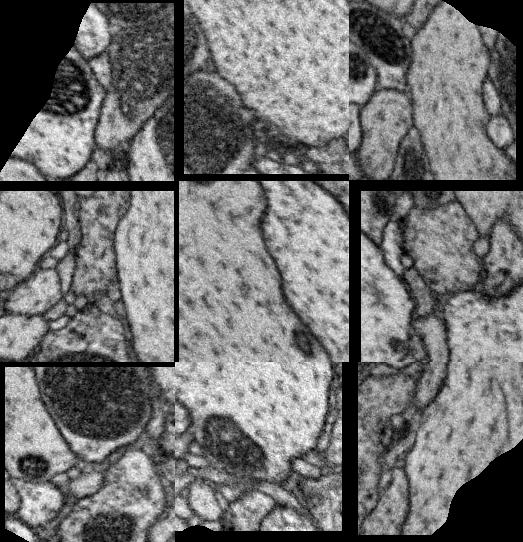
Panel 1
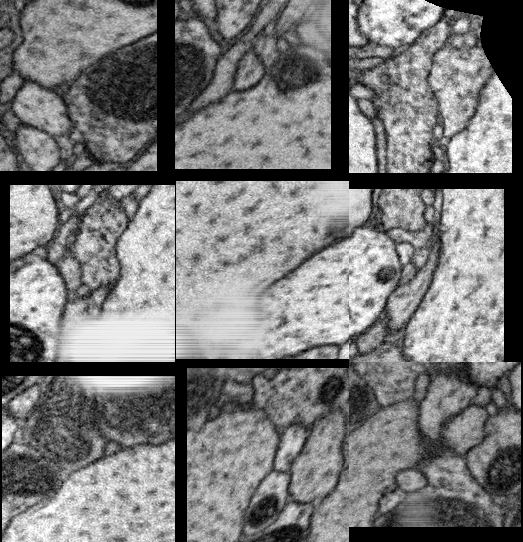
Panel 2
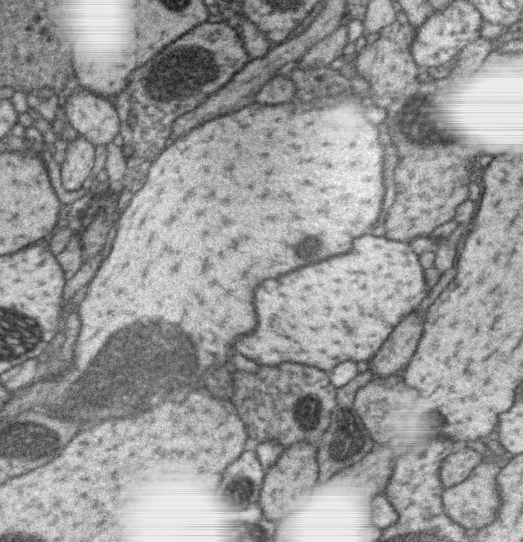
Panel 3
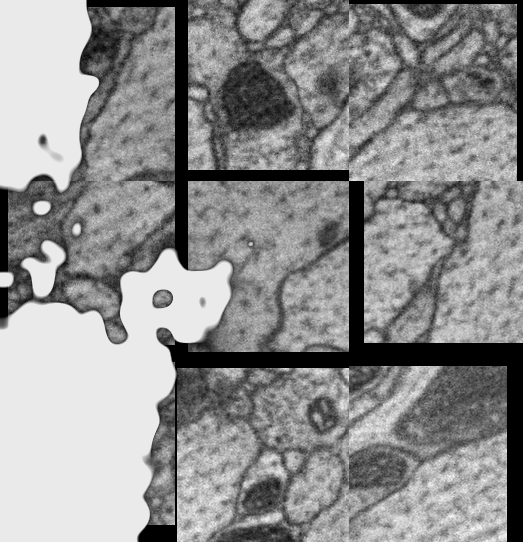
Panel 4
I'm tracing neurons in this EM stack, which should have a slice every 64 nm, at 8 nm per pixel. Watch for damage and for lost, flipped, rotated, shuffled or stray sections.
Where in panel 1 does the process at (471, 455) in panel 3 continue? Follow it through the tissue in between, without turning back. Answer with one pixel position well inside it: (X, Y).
(449, 65)

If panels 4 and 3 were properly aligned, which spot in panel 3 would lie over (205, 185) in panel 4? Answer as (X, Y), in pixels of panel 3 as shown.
(187, 176)

